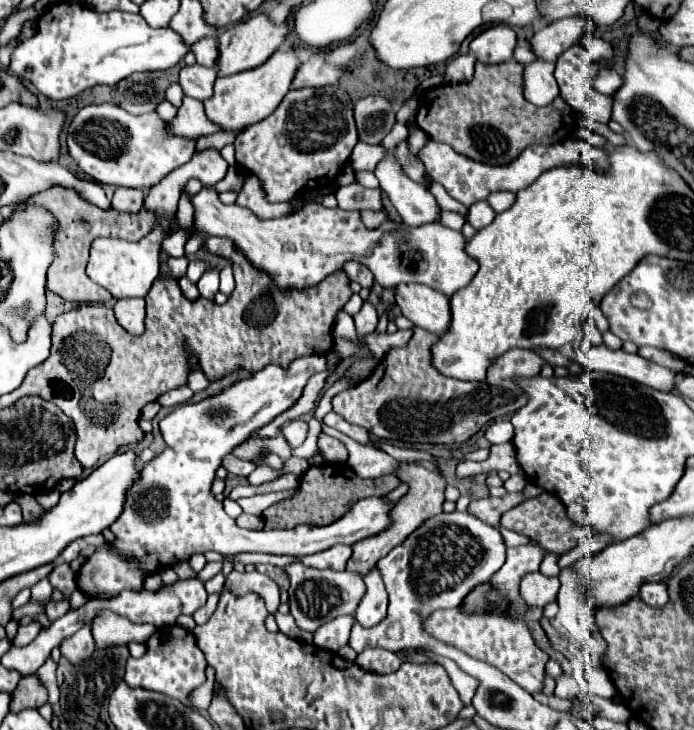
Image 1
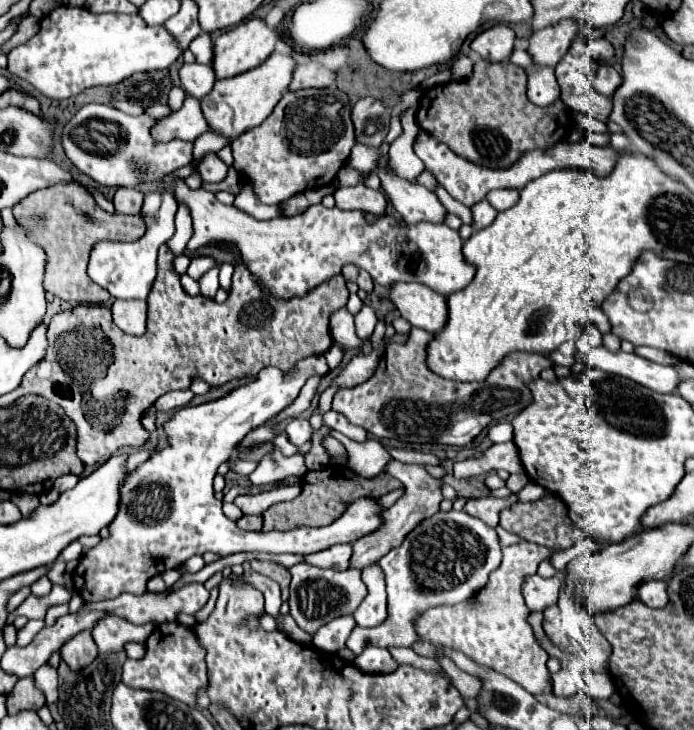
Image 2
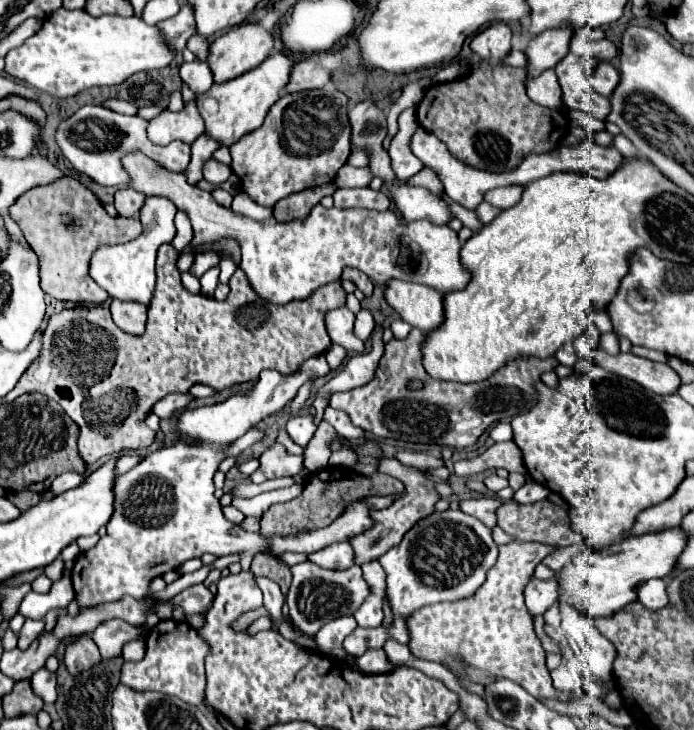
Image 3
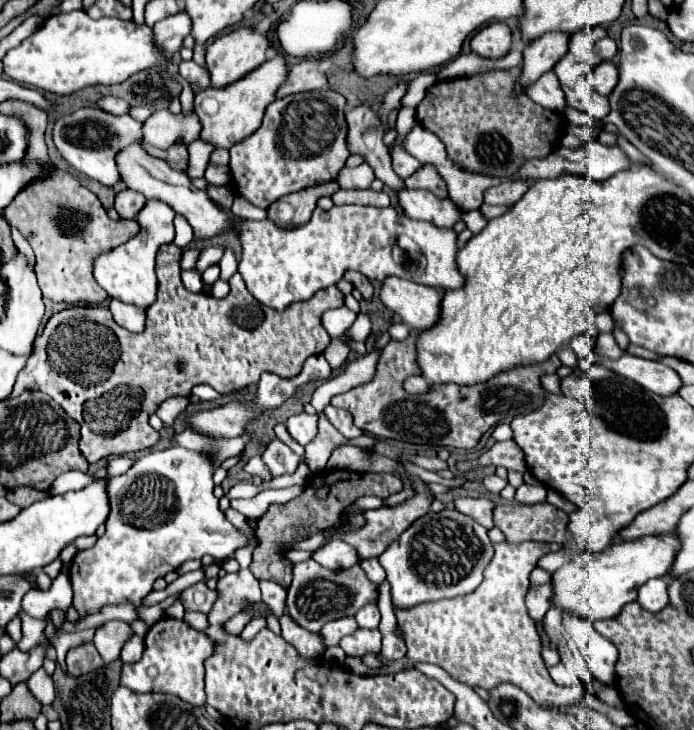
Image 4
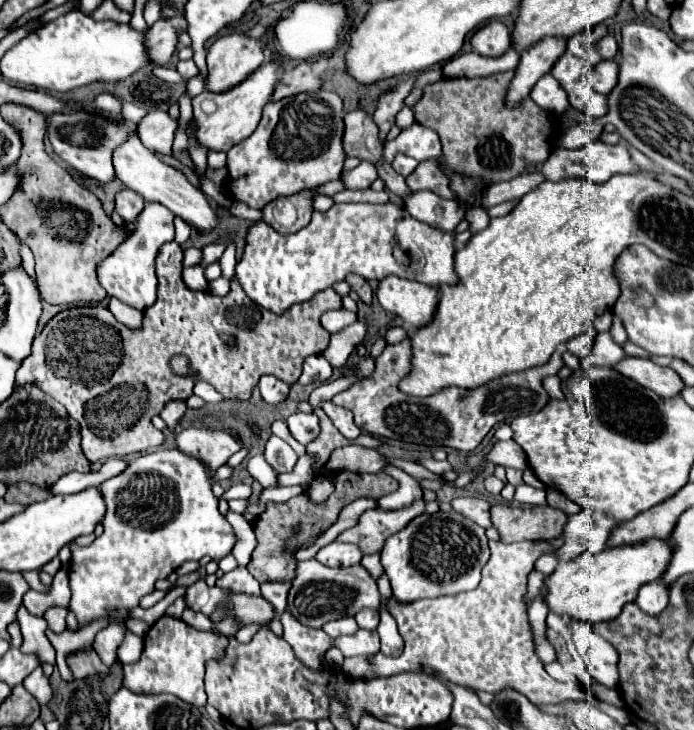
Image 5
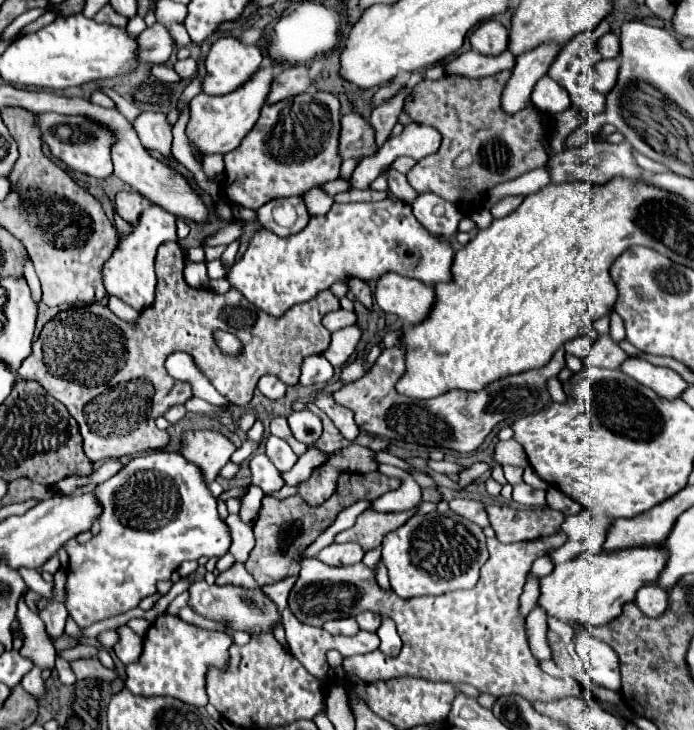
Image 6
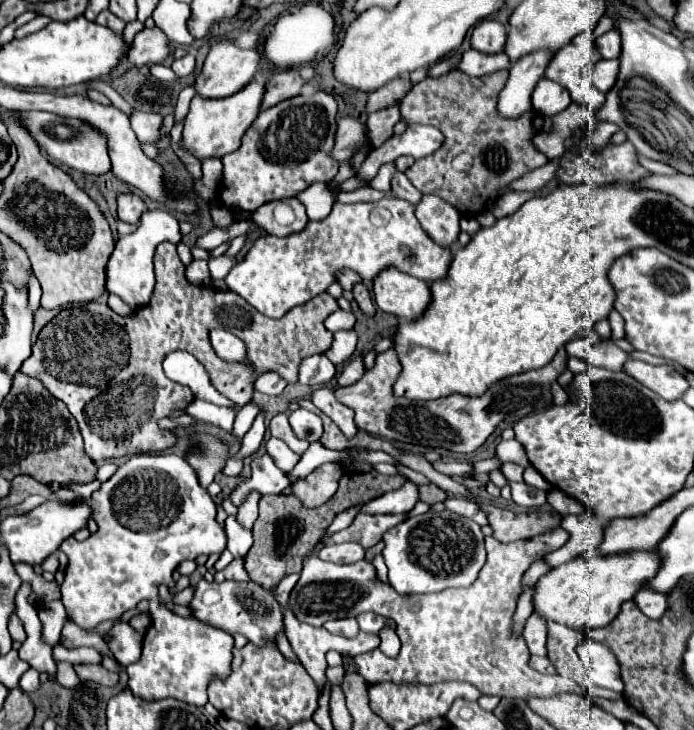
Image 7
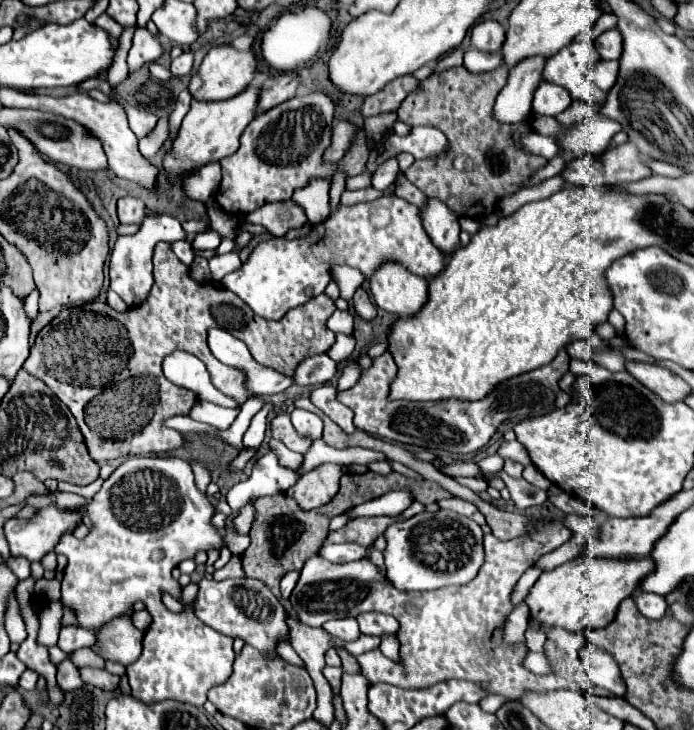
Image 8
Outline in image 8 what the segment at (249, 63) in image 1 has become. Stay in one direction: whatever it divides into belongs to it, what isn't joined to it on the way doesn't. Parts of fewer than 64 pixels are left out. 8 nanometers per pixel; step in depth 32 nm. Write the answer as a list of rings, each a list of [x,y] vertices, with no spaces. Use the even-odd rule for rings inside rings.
[[[230,44],[214,46],[206,54],[200,70],[192,76],[188,90],[192,92],[192,98],[198,98],[198,100],[226,100],[230,96],[240,94],[254,80],[256,68],[258,68],[258,62],[256,62],[256,56],[252,50],[240,52],[240,50],[232,48]],[[248,54],[252,54],[252,58]]]

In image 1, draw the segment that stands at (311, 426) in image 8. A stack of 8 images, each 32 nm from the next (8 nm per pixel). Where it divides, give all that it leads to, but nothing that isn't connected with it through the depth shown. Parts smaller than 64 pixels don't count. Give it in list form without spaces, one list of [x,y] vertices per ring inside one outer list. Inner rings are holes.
[[[292,420],[282,428],[282,434],[292,448],[300,446],[306,440],[306,432],[308,432],[308,424],[304,420]]]

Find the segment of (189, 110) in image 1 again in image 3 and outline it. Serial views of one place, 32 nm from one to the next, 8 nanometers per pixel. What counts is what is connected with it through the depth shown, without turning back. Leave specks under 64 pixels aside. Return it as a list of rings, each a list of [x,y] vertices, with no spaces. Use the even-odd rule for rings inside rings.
[[[196,100],[186,102],[180,112],[166,110],[160,116],[152,118],[148,124],[148,138],[160,146],[174,140],[192,144],[200,134],[204,134],[204,120],[198,112]]]

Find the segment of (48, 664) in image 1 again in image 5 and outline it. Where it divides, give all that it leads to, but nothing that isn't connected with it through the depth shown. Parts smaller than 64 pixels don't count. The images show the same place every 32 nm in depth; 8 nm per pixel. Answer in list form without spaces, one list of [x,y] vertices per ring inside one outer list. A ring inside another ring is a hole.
[[[36,668],[26,680],[24,686],[28,688],[28,692],[40,702],[40,704],[48,704],[52,700],[52,686],[50,686],[50,678],[44,676],[42,668]]]

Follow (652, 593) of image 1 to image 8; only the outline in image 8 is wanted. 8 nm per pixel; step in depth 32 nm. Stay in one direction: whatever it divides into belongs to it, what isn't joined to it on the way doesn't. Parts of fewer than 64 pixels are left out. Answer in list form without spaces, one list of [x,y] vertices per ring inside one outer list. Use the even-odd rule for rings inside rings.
[[[636,592],[634,596],[634,602],[638,606],[638,610],[646,616],[646,618],[652,618],[652,620],[658,620],[664,616],[668,604],[666,604],[666,598],[664,596],[656,596],[652,592]]]

